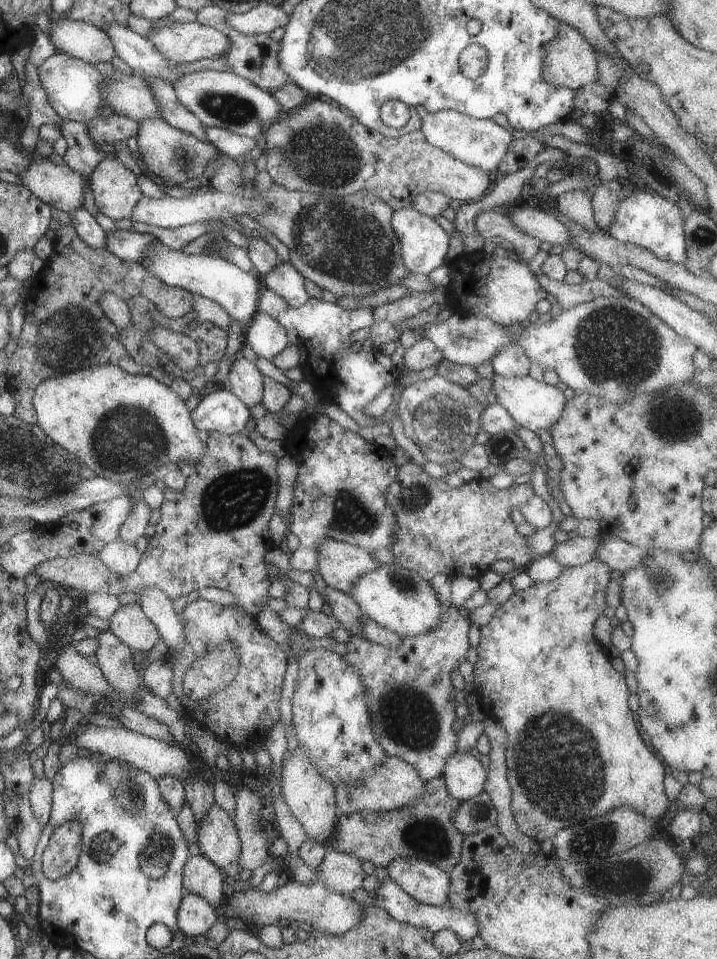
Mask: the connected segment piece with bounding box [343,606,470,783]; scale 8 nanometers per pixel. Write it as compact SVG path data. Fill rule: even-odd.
M454 606L444 609L435 630L402 638L395 650L389 650L366 639L349 636L345 642L345 662L359 670L365 686L365 704L369 706L371 730L377 744L389 756L413 766L421 781L441 776L445 762L457 752L457 732L452 729L454 687L451 670L466 660L467 633L470 622Z

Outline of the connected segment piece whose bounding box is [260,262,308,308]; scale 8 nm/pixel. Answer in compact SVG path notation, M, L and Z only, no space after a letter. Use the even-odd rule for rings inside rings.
M279 262L265 277L260 278L260 284L292 308L301 306L308 298L303 278L289 263Z

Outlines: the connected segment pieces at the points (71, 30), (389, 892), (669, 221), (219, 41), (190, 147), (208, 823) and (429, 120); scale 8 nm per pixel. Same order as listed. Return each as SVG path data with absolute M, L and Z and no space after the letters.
M55 22L49 28L49 36L53 38L51 42L57 52L65 52L89 64L111 62L111 58L116 56L107 34L85 22Z
M388 878L384 879L383 882L377 886L377 890L373 890L373 894L373 898L376 900L373 900L373 905L385 910L385 913L389 914L389 917L393 918L396 922L409 924L419 929L429 930L432 934L442 929L448 929L451 930L461 942L472 940L474 936L478 935L477 920L475 920L473 914L452 908L449 904L434 906L416 902L403 892L395 882L392 882Z
M634 185L633 192L617 204L617 210L607 234L617 242L646 249L661 261L685 265L688 257L685 236L682 232L683 224L684 218L675 201L665 200L650 188L637 188Z
M163 17L157 21L151 21L151 30L147 32L147 38L165 58L175 64L189 64L203 59L215 59L221 54L229 52L229 38L226 34L215 28L201 25L195 20L189 23L177 24L169 22Z
M160 117L138 122L137 148L143 156L147 171L165 180L171 190L178 189L181 183L198 178L205 168L205 164L215 156L217 150L212 146L199 142L191 134L181 132L168 126Z
M214 803L197 826L199 855L222 870L238 863L241 842L233 820Z
M439 110L433 114L424 113L419 129L428 144L451 154L464 164L479 168L485 172L495 171L499 160L505 156L507 146L515 133L509 133L505 128L497 126L491 119L475 119L454 112L453 110Z

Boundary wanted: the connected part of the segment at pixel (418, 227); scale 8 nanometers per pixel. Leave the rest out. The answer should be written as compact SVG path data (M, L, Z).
M410 207L395 209L391 216L391 228L401 246L401 261L409 273L427 275L445 263L449 237L432 217L420 214Z

